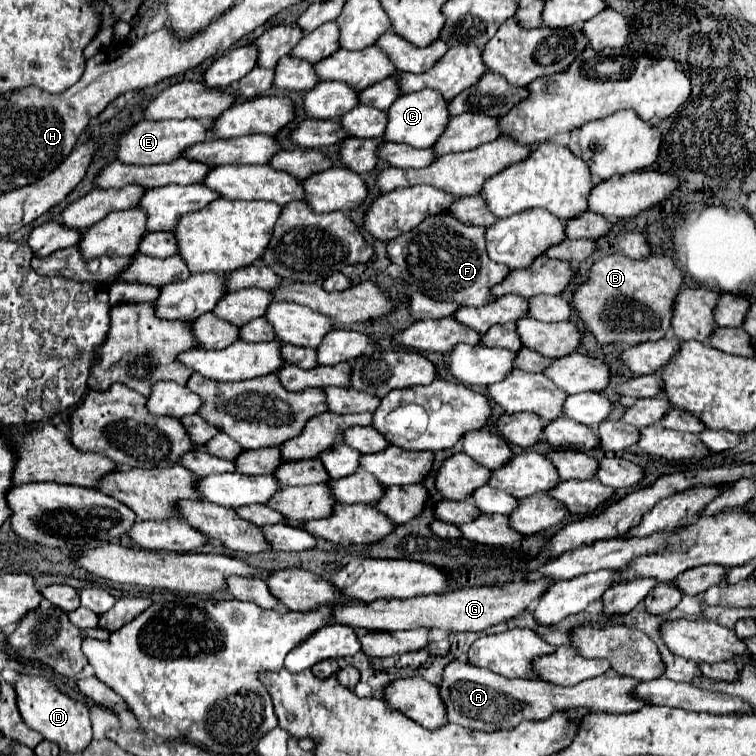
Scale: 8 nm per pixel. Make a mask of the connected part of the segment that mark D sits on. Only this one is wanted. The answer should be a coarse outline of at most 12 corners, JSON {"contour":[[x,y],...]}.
{"contour":[[21,676],[19,712],[61,752],[93,740],[89,709],[49,680]]}

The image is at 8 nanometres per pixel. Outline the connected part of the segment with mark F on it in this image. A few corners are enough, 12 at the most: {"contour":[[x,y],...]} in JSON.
{"contour":[[451,214],[393,238],[387,256],[415,292],[483,306],[509,268],[485,228]]}

